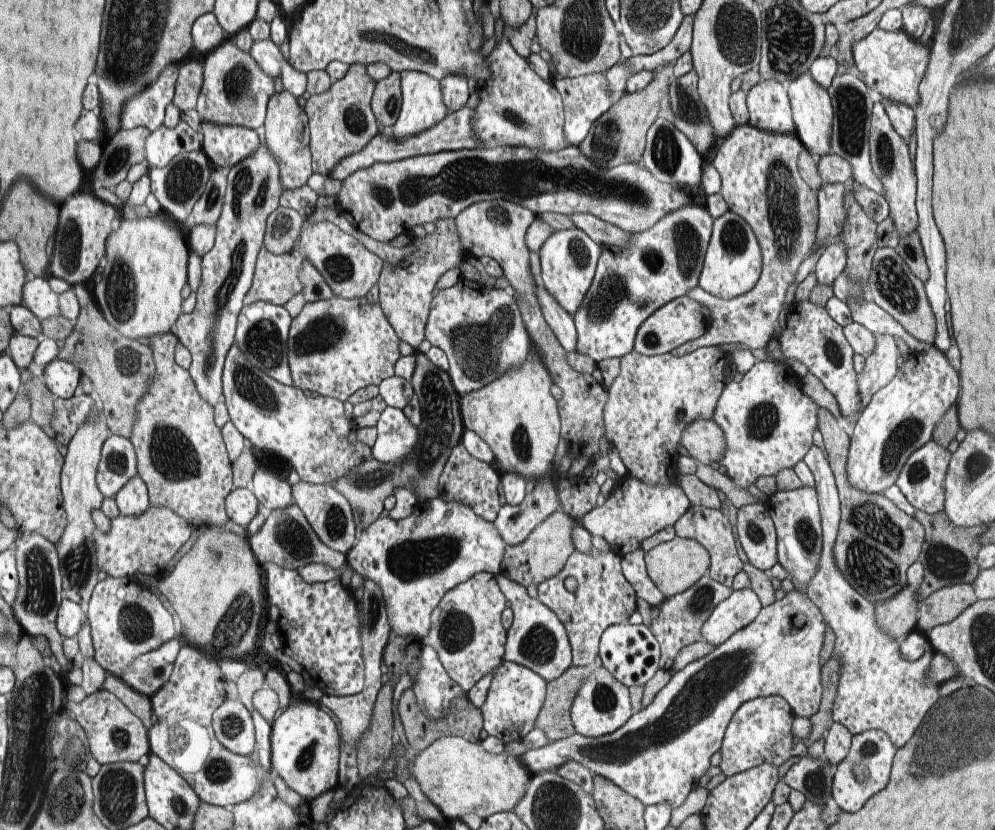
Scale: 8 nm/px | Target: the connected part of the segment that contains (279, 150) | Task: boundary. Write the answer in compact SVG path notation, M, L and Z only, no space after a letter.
M288 90L274 92L269 98L264 121L264 140L270 152L274 152L281 165L281 180L284 190L294 190L304 186L313 173L311 152L309 149L308 117L298 104L297 97Z

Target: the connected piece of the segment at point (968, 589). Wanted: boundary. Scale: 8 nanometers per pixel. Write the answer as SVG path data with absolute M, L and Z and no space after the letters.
M954 584L933 592L919 605L916 630L927 634L938 625L949 623L977 601L972 584Z

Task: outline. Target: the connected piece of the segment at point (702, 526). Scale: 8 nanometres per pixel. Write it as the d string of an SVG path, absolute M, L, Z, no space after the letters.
M690 505L688 512L682 518L678 518L674 526L678 537L697 540L709 549L709 557L712 562L707 575L713 577L720 584L726 585L726 588L732 589L732 580L734 580L738 572L743 570L745 564L738 555L738 548L736 548L736 540L734 540L734 532L732 532L730 520L722 514L720 509Z

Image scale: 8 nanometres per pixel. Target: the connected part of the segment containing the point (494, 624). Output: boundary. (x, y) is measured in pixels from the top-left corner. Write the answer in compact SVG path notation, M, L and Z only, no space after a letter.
M478 572L472 578L460 583L445 595L438 608L434 608L432 626L428 636L423 637L423 645L434 646L446 672L457 681L463 691L469 690L496 666L500 667L505 658L505 647L508 645L508 631L500 622L500 614L506 608L506 596L502 592L495 575L490 572Z

